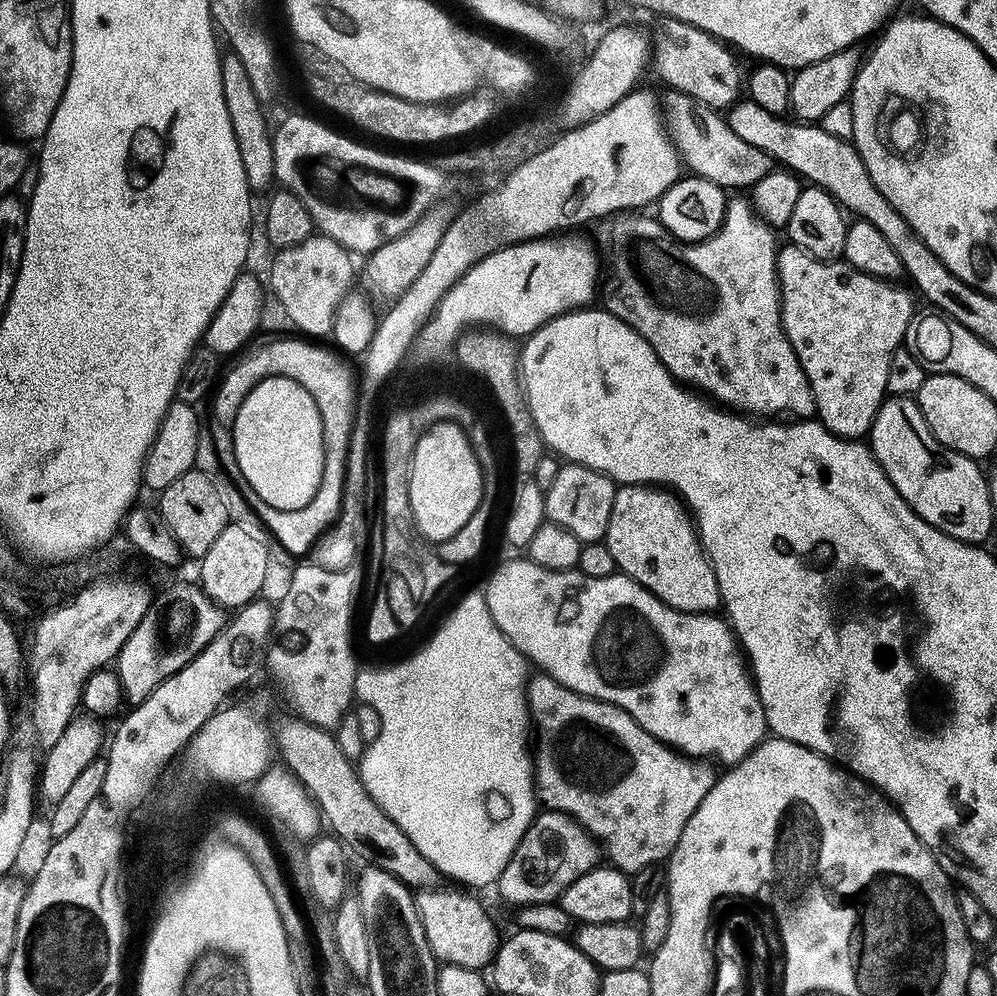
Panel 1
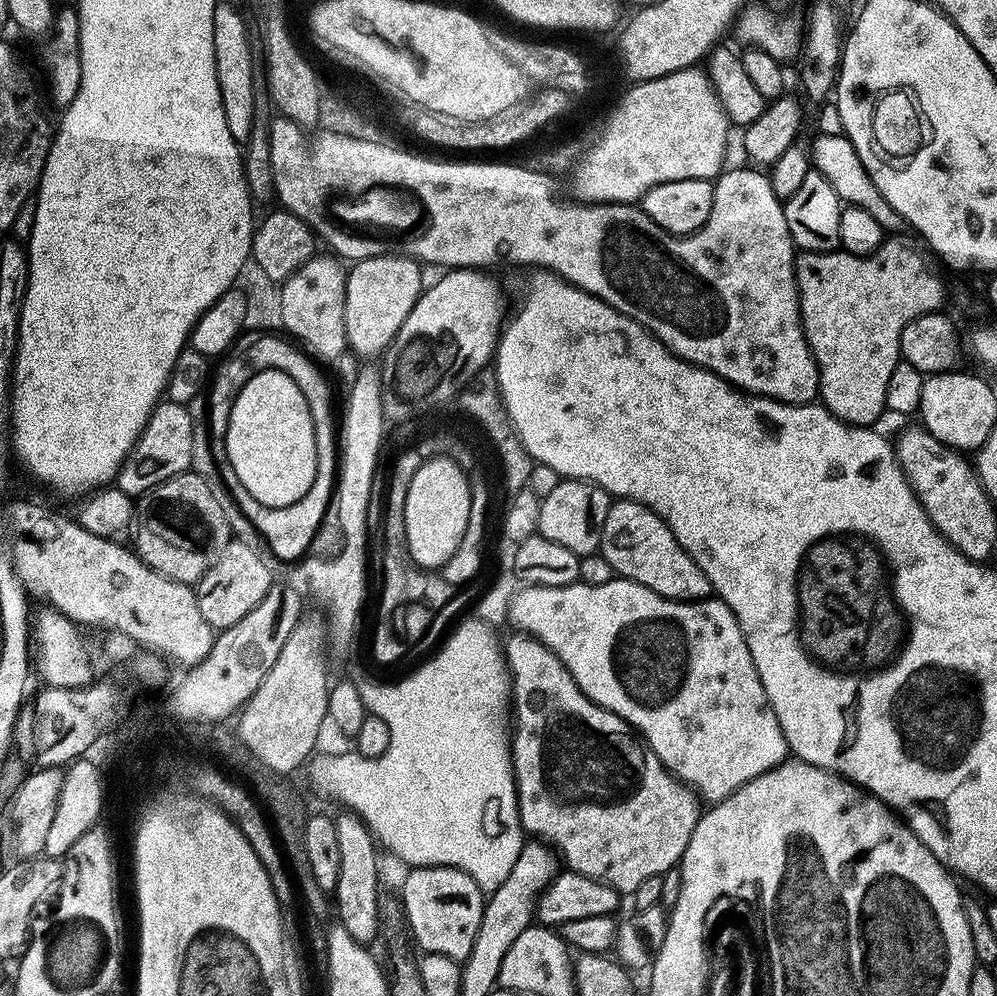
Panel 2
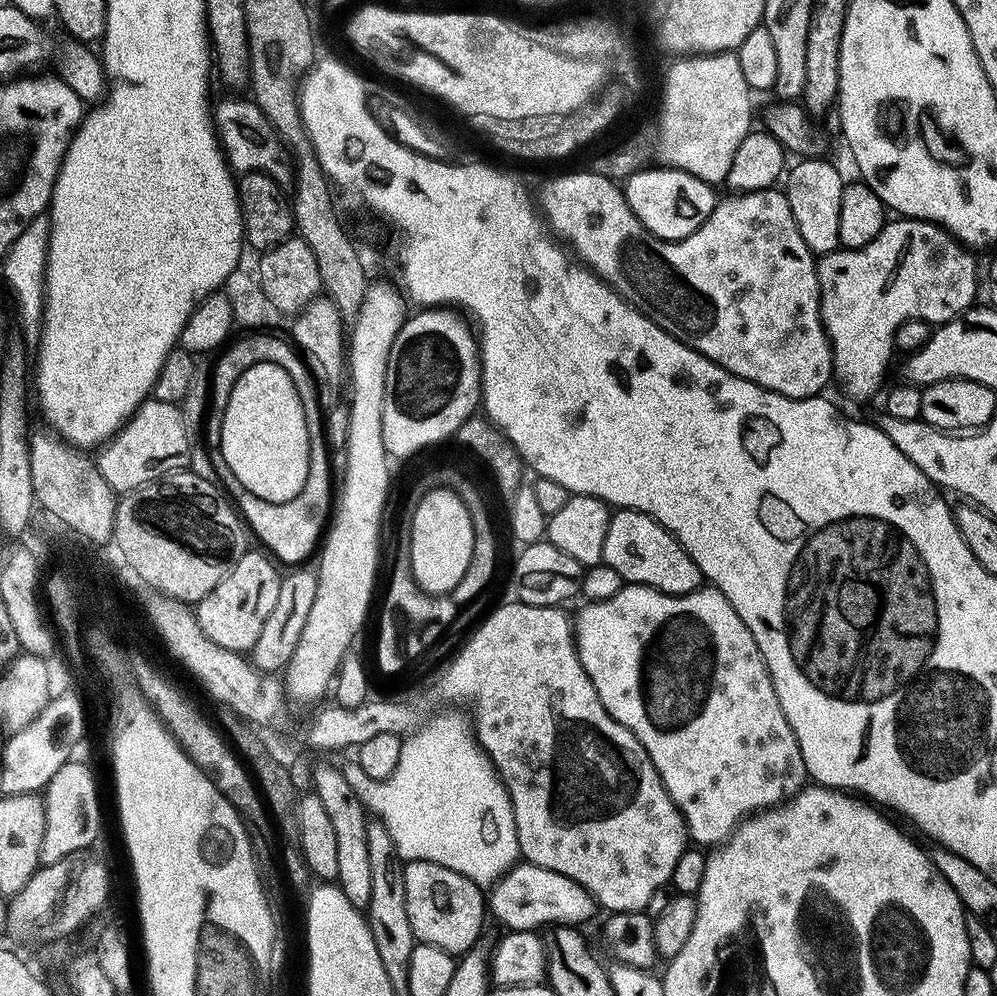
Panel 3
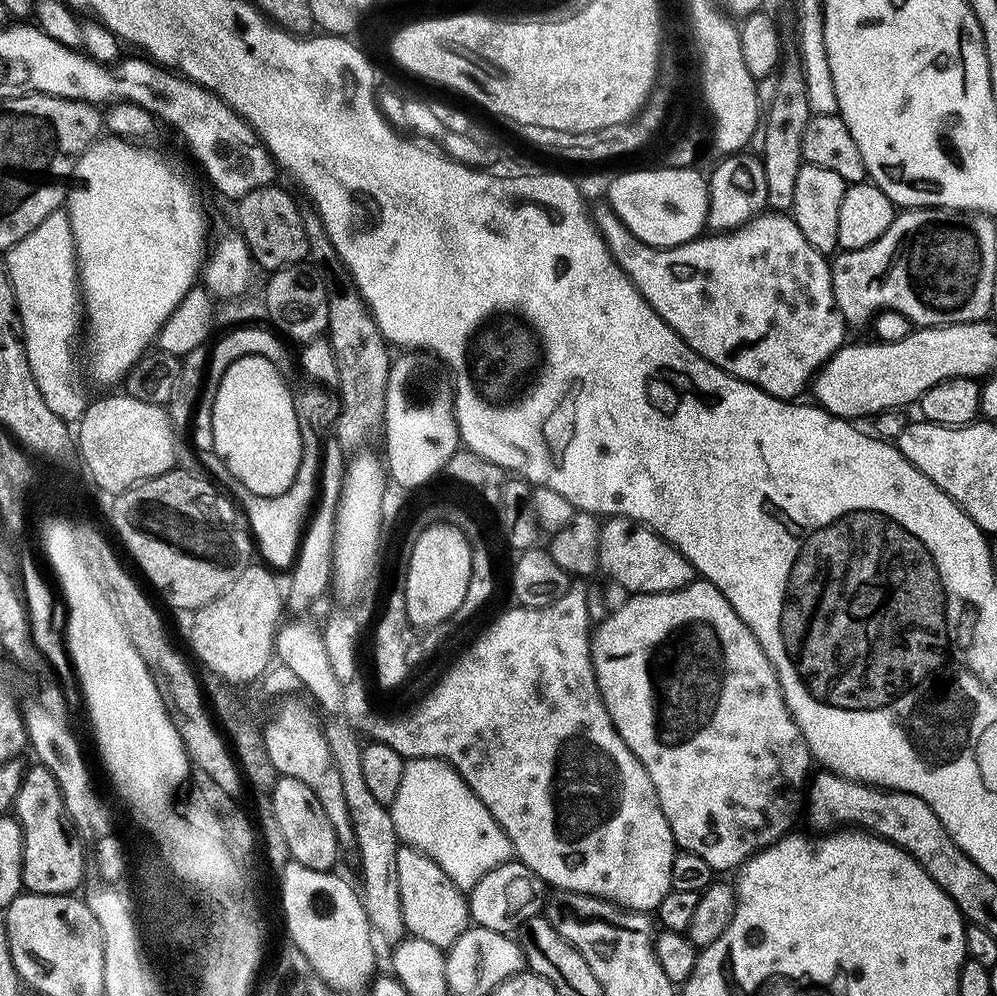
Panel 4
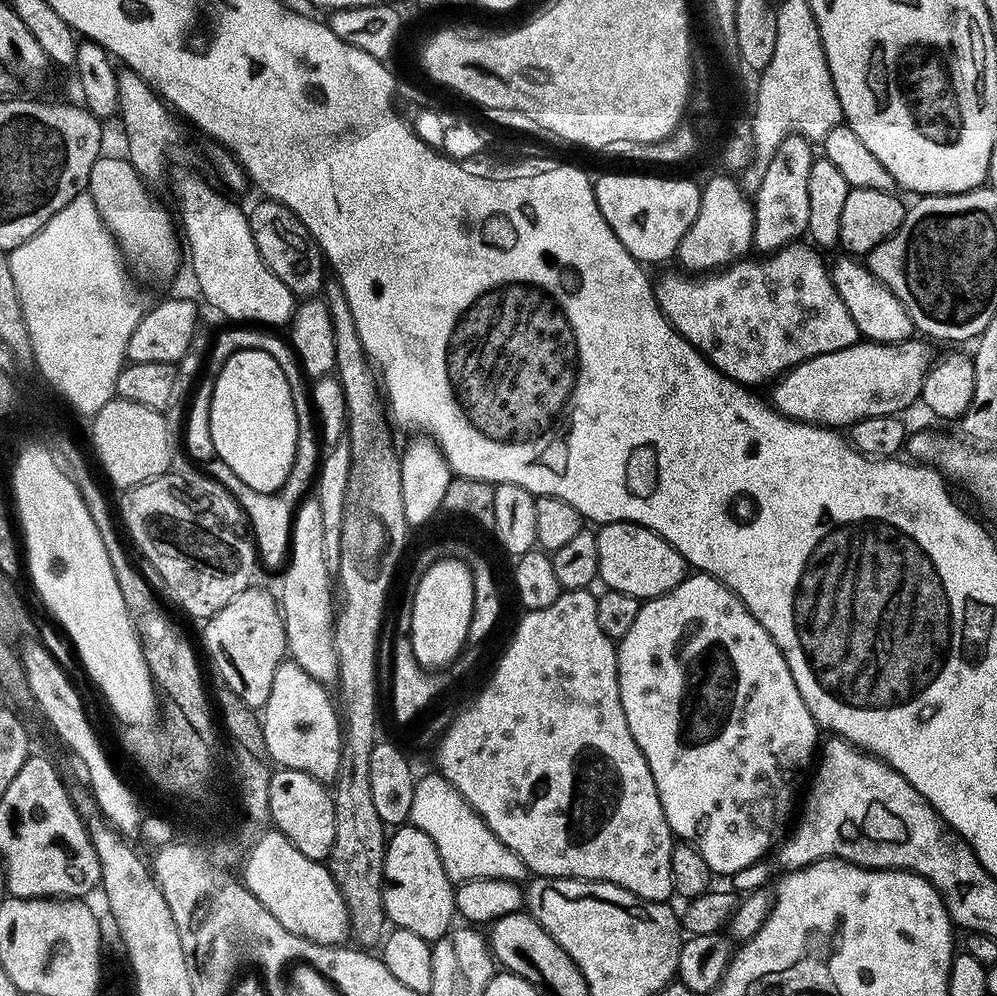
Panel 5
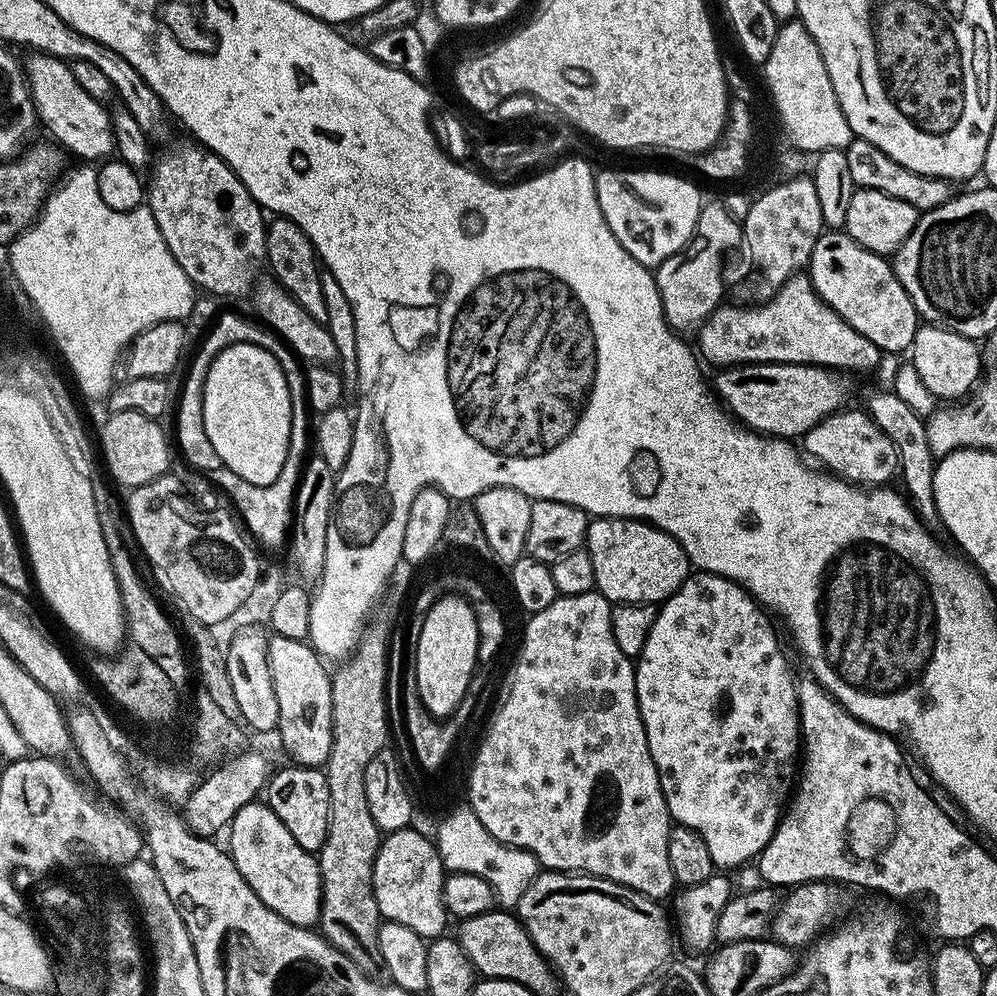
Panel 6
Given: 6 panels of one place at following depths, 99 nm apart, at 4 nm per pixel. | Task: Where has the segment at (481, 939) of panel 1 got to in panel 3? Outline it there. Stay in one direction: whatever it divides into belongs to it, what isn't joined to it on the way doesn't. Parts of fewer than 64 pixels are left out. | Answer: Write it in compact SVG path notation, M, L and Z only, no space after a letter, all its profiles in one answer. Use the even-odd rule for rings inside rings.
M409 860L404 864L404 881L406 882L406 914L410 914L410 930L417 941L430 946L438 946L438 950L446 950L457 958L477 947L480 931L484 928L484 912L486 916L486 896L481 885L470 878L450 870L446 866L438 866L429 860Z

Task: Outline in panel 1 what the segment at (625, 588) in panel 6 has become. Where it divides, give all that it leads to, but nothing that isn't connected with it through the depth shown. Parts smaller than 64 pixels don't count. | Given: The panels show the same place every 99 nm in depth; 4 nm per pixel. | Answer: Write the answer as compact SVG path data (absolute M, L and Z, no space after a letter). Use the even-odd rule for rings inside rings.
M646 484L617 487L606 543L610 554L614 554L617 569L657 596L666 606L679 612L709 614L721 607L712 564L700 544L687 507L675 492Z

